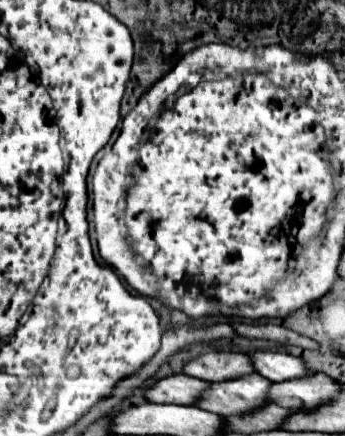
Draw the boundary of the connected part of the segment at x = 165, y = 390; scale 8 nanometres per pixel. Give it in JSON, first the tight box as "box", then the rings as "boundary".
{"box":[145,374,209,406],"boundary":[[[169,374],[145,390],[145,400],[155,404],[185,404],[191,406],[209,384],[187,374]]]}

